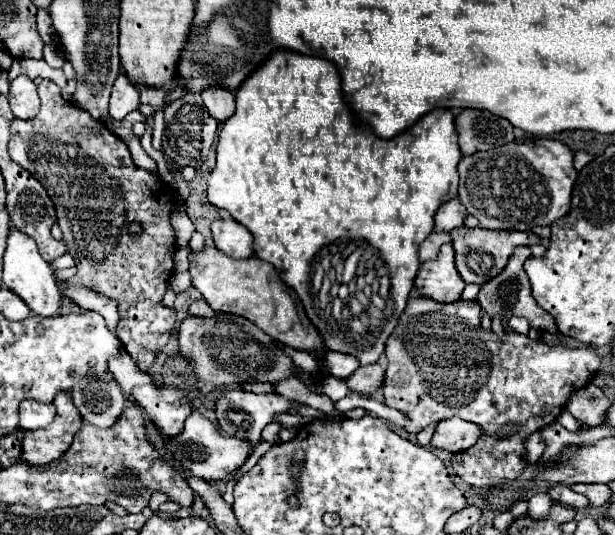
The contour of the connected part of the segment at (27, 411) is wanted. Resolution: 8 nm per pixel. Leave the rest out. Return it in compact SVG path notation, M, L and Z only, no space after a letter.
M24 400L20 404L18 414L20 414L20 428L32 430L32 428L48 426L56 416L56 408L54 408L54 404L42 404L42 402L36 402L36 400Z

